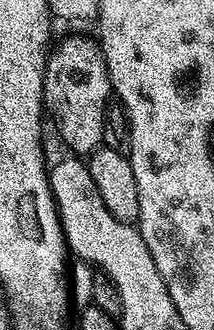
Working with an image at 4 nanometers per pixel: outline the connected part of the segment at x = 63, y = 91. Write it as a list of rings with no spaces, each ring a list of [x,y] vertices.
[[[71,35],[68,39],[57,43],[50,48],[47,57],[47,68],[43,78],[43,105],[50,122],[51,119],[55,122],[56,133],[63,138],[64,145],[71,150],[68,152],[79,157],[87,157],[103,143],[103,118],[113,95],[111,79],[107,76],[107,62],[102,47],[94,38],[86,39],[83,35]]]

